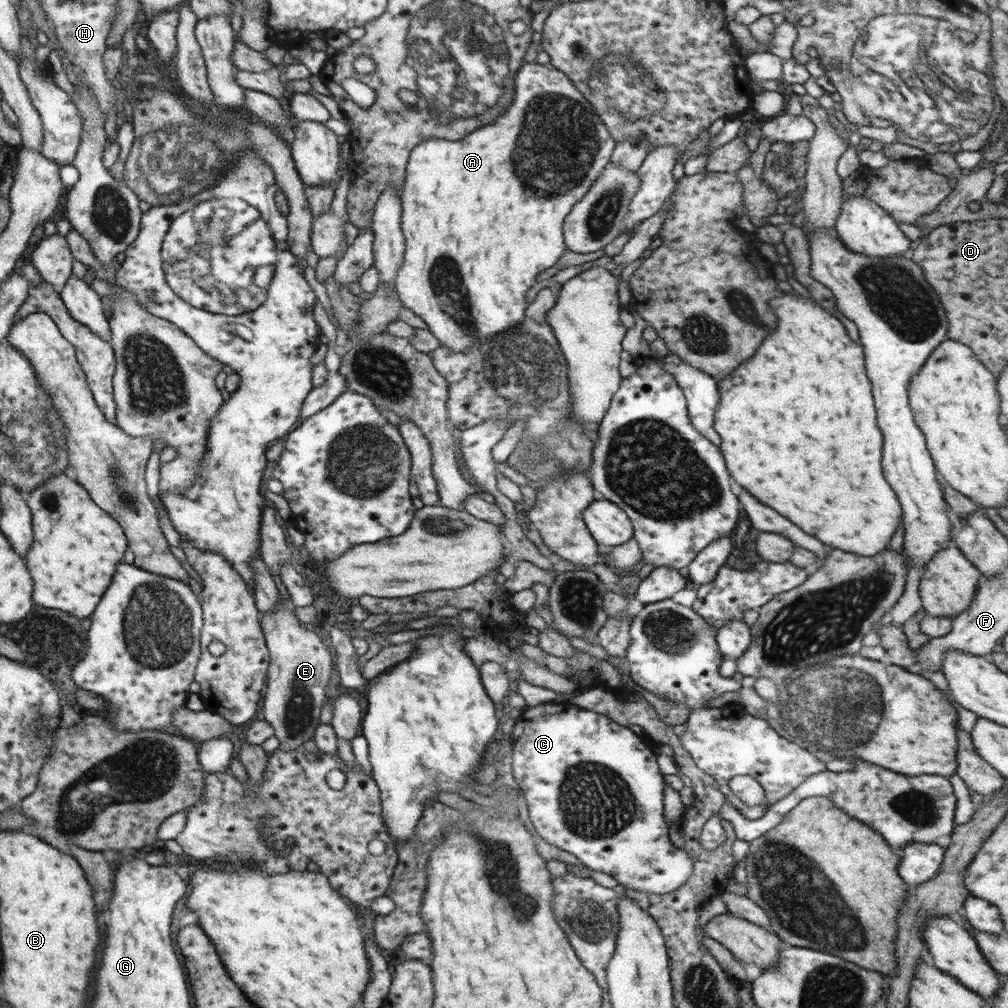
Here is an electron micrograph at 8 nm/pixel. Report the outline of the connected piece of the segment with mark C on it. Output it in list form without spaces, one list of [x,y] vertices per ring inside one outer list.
[[[570,702],[541,703],[535,707],[528,707],[516,718],[514,730],[510,734],[512,745],[512,774],[524,792],[528,807],[529,818],[536,830],[536,834],[544,839],[550,846],[573,854],[585,867],[611,875],[618,881],[619,886],[637,891],[646,891],[652,895],[673,893],[682,884],[686,884],[694,872],[694,863],[688,853],[677,848],[668,838],[667,824],[664,818],[663,800],[665,797],[665,780],[658,763],[657,754],[653,746],[643,737],[636,735],[631,729],[614,722],[609,716],[598,714],[572,705]]]

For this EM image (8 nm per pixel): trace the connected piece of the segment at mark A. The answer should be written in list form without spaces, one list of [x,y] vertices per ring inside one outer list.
[[[537,62],[526,63],[515,76],[515,87],[512,93],[512,102],[502,116],[498,116],[492,124],[486,124],[470,134],[466,134],[462,140],[443,139],[432,137],[420,141],[411,151],[406,166],[406,176],[400,192],[401,205],[401,229],[403,230],[405,245],[402,264],[396,272],[395,290],[403,306],[410,308],[429,326],[430,332],[439,338],[442,345],[456,352],[465,351],[470,345],[476,345],[488,340],[495,334],[507,331],[517,326],[525,319],[526,292],[532,288],[536,276],[540,272],[554,266],[555,262],[567,252],[563,235],[563,224],[566,215],[591,187],[596,177],[611,163],[611,154],[615,149],[615,140],[607,126],[598,116],[595,108],[582,96],[582,92],[566,76],[550,65],[542,65]]]

